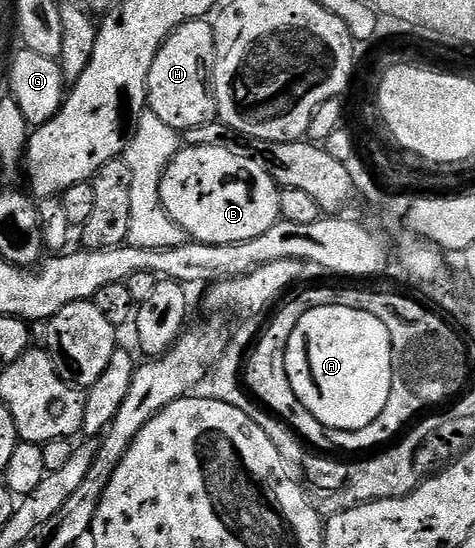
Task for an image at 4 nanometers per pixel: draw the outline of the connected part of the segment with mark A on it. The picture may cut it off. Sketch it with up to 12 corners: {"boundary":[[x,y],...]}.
{"boundary":[[308,310],[288,382],[328,430],[388,406],[394,343],[371,312]]}

